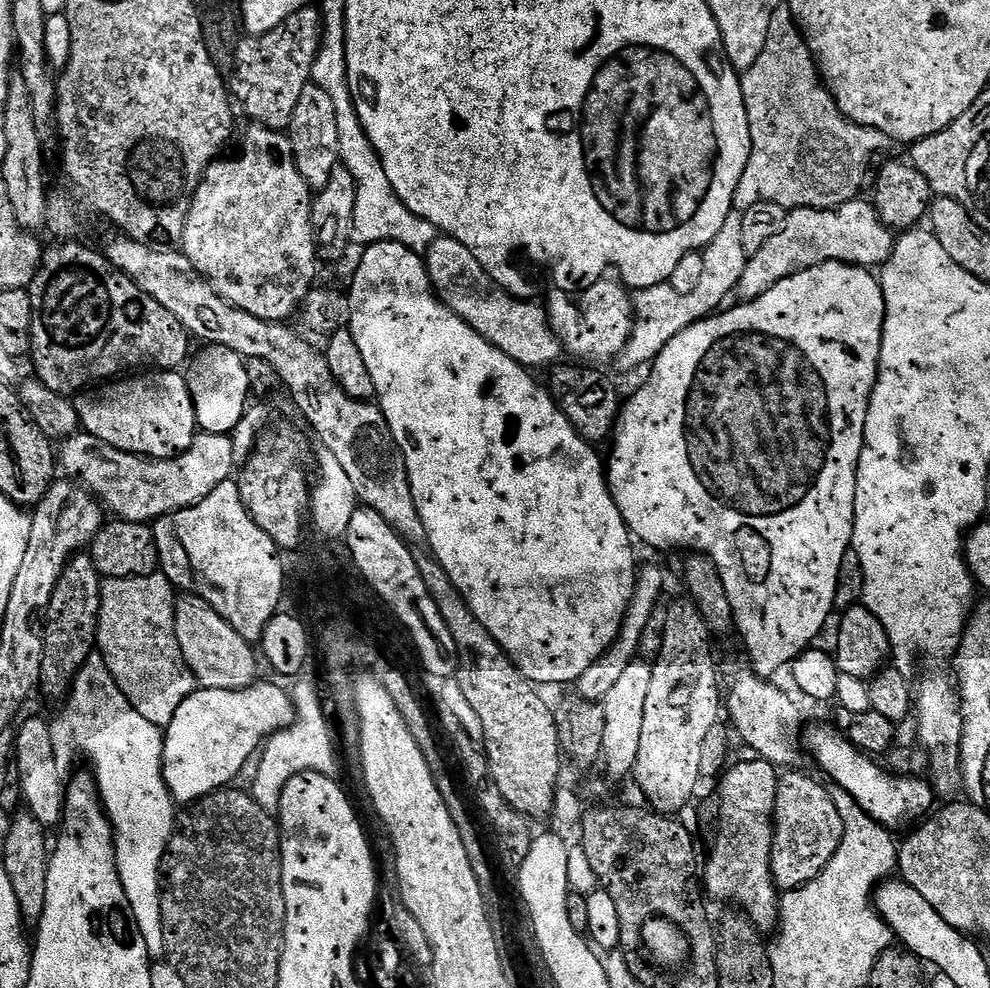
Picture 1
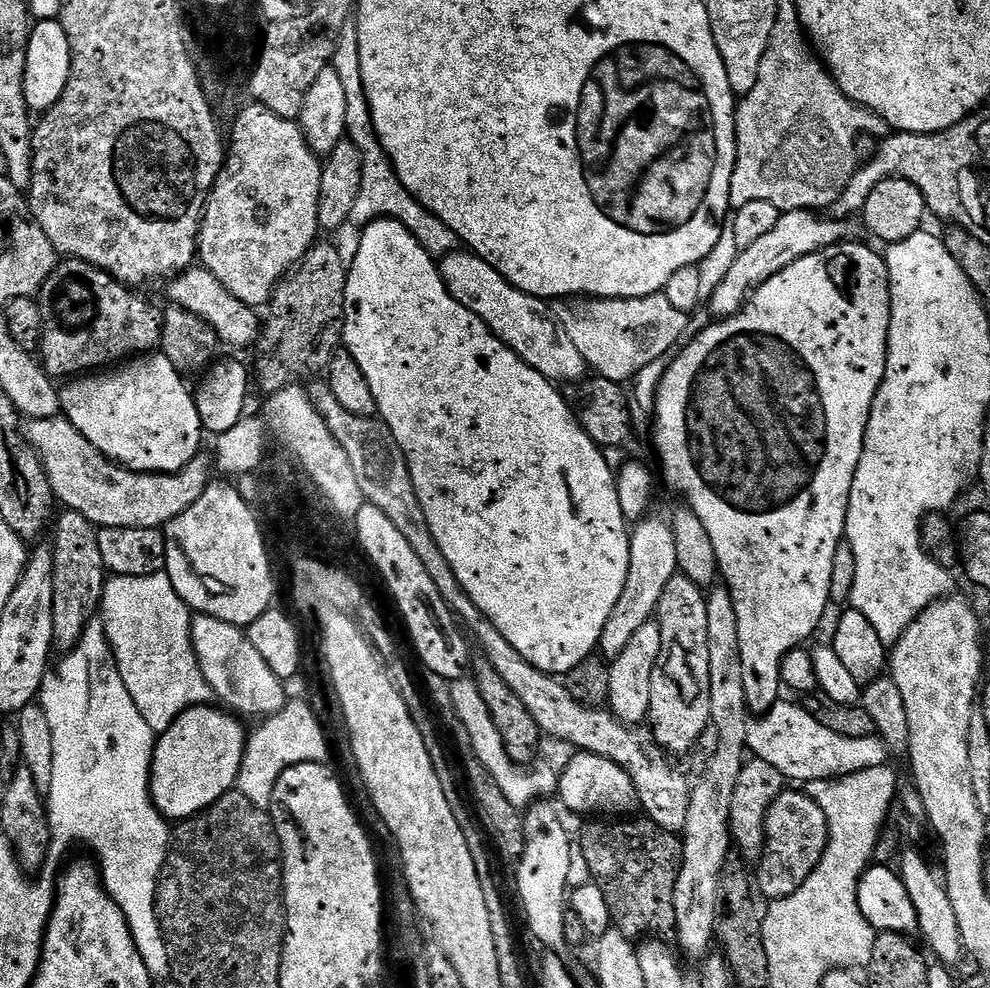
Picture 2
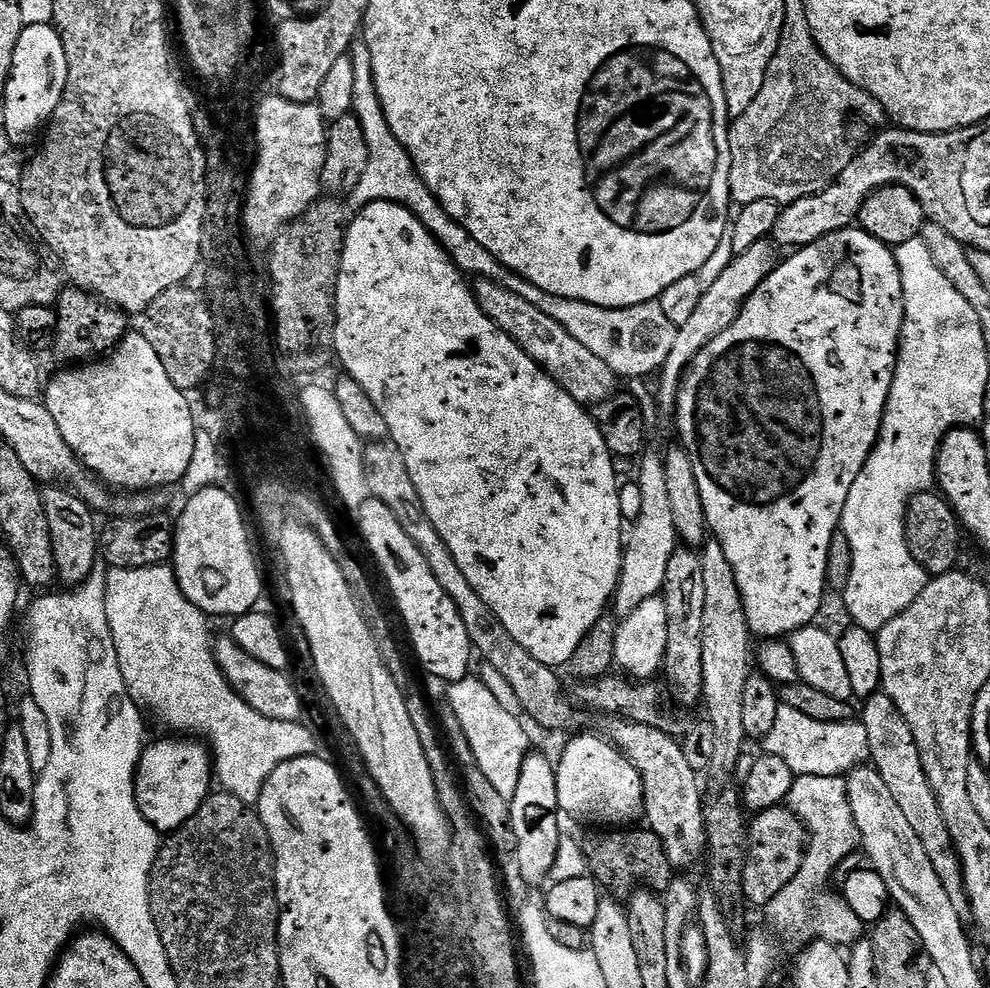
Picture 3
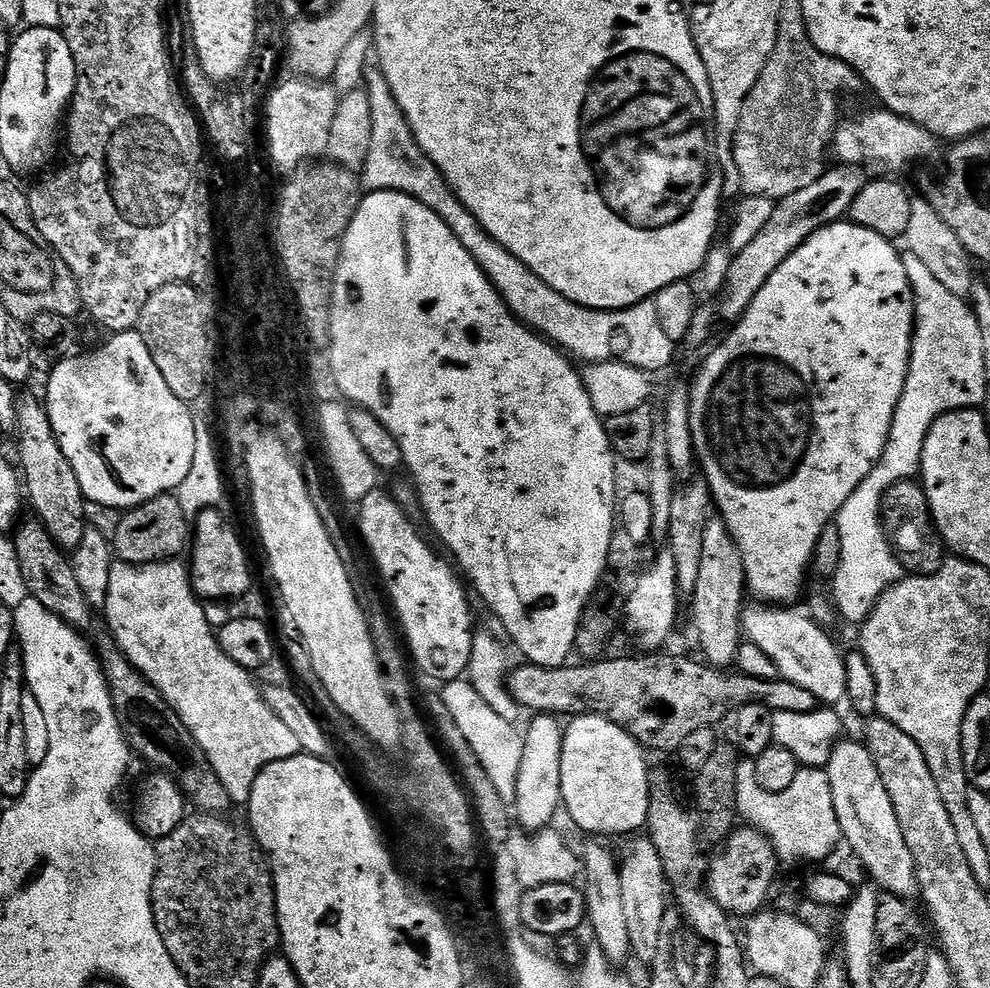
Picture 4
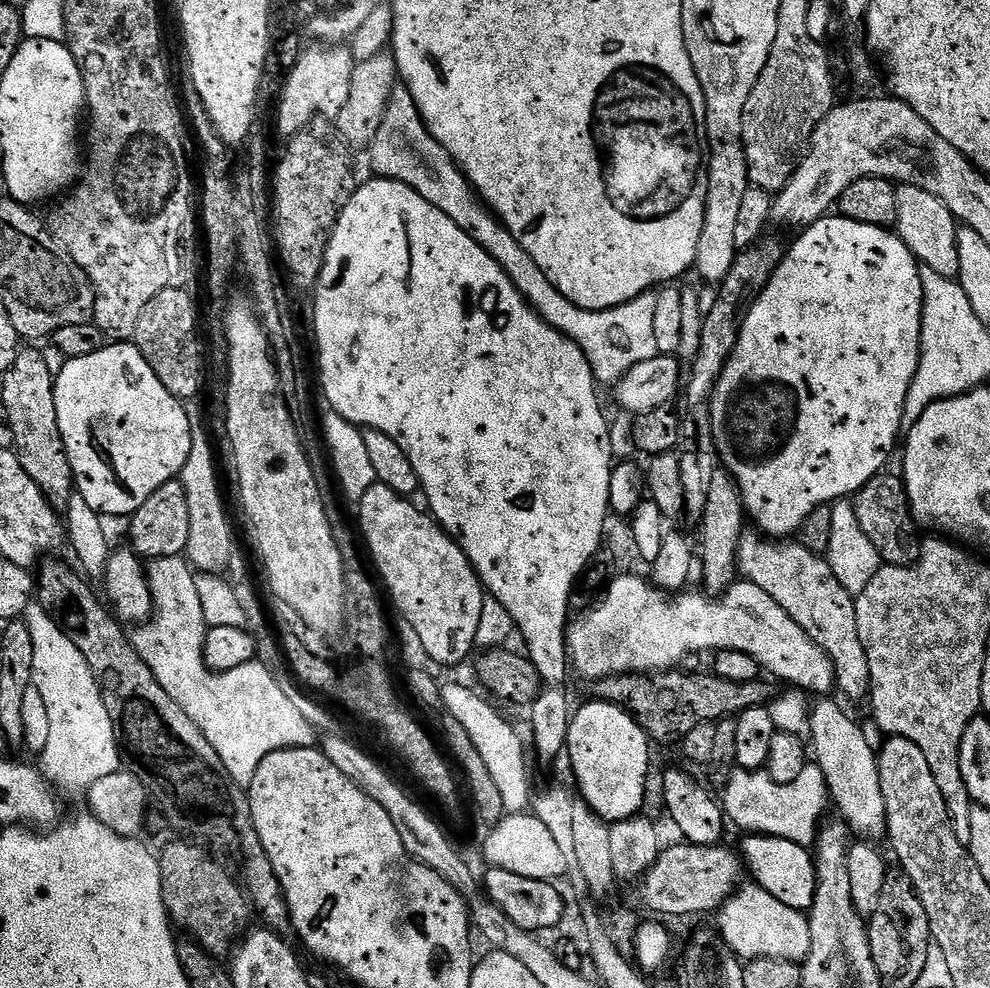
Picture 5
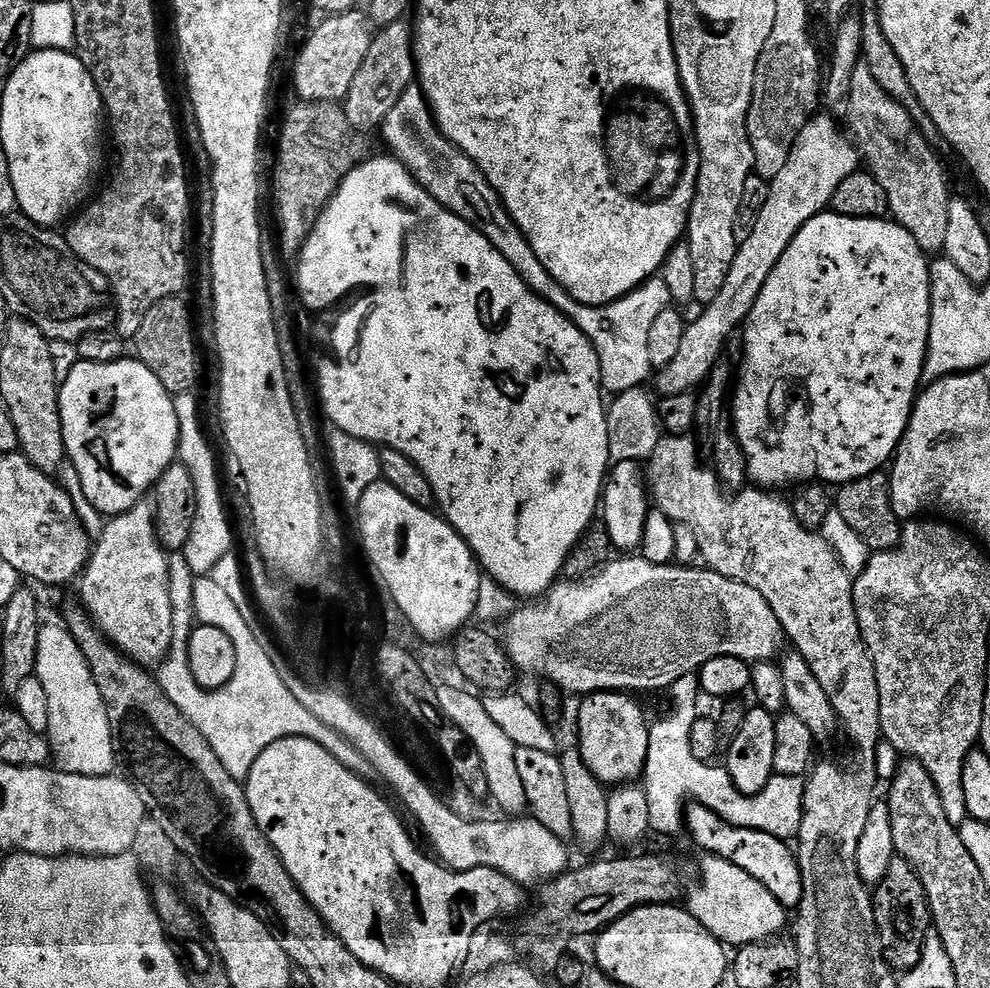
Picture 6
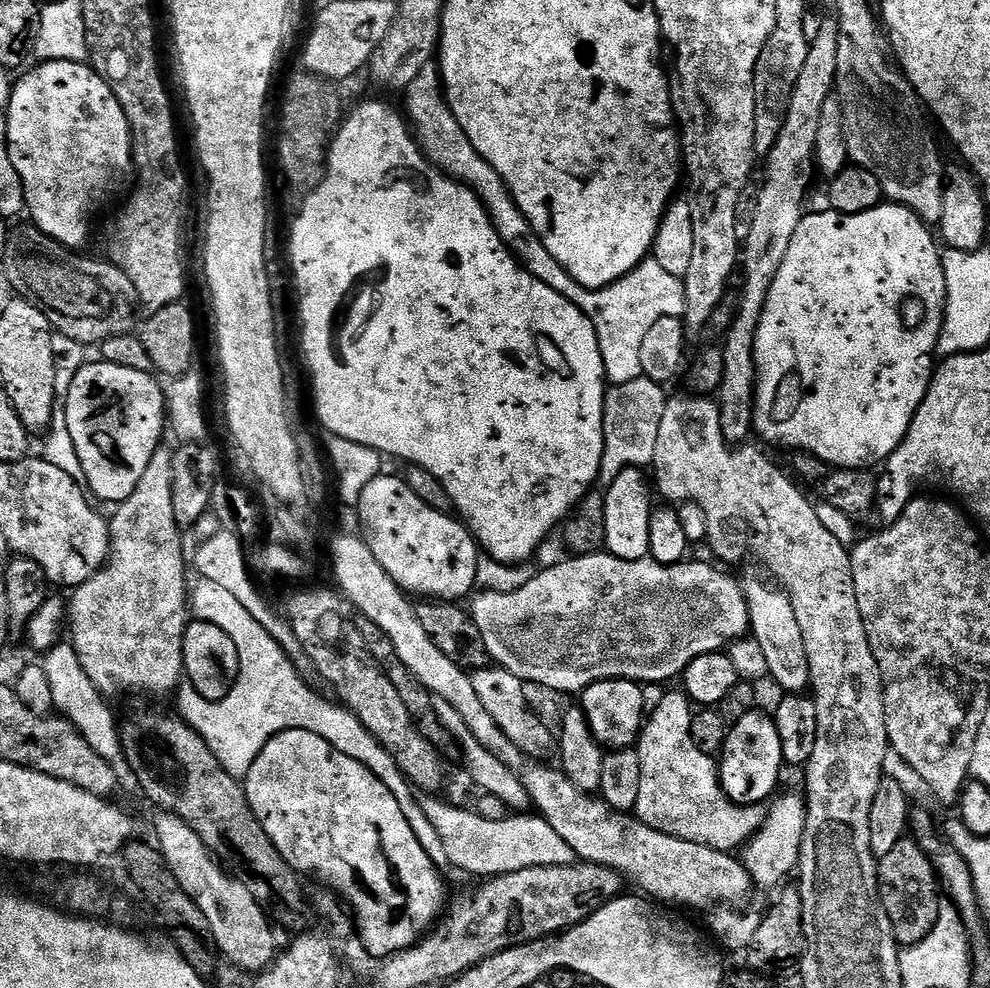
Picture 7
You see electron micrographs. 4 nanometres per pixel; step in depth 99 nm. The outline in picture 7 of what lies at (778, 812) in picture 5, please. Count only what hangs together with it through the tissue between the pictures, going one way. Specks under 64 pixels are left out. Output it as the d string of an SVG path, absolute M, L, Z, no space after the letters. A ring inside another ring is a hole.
M683 691L668 692L656 704L656 709L649 711L646 716L646 723L640 730L640 739L638 741L638 751L640 753L640 770L641 778L638 786L638 800L634 809L634 815L637 820L642 821L648 828L658 830L667 836L680 838L686 842L696 842L698 846L706 846L707 848L716 848L719 852L731 853L732 848L739 849L746 841L750 840L755 835L761 824L764 823L766 815L765 809L760 806L745 806L742 804L734 804L724 794L724 789L720 787L720 775L718 773L718 764L715 759L706 754L702 754L702 750L698 750L698 746L694 746L694 738L690 738L690 722L694 715L694 705Z

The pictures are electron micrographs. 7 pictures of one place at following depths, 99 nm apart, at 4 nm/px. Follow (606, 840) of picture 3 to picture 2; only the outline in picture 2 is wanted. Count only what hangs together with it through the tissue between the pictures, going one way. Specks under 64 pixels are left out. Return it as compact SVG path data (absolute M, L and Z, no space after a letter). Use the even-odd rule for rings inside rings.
M597 820L585 826L578 836L582 854L589 863L592 879L605 895L606 906L610 909L613 927L625 934L630 941L637 941L648 930L662 920L664 931L671 933L676 926L674 914L674 886L681 872L681 856L684 853L683 839L675 832L667 831L652 820Z

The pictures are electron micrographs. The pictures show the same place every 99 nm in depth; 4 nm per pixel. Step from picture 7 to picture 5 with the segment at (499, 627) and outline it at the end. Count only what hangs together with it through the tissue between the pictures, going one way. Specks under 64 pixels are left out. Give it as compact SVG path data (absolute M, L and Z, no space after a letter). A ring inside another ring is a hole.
M640 576L618 577L601 598L600 604L594 605L581 620L573 619L569 623L566 633L568 659L571 667L575 671L577 668L585 676L585 681L601 680L603 676L627 676L629 672L666 672L683 665L680 663L695 652L715 654L738 650L742 654L750 654L750 658L757 660L765 673L773 672L778 679L785 680L785 685L795 686L805 693L817 692L817 697L824 698L831 693L828 691L836 688L832 657L823 652L809 638L806 630L802 630L802 626L798 626L798 622L794 622L794 618L790 618L790 614L756 584L737 582L719 598L713 598L703 591L689 590L670 598L663 588L645 580Z

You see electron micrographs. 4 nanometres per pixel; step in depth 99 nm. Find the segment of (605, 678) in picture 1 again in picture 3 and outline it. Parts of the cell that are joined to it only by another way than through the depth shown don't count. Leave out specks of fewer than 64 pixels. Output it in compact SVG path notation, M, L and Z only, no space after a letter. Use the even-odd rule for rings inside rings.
M659 459L646 461L638 483L642 494L642 510L640 517L631 525L630 535L626 540L620 581L616 584L614 597L615 615L620 618L634 614L634 610L638 610L638 606L642 606L646 598L661 595L666 582L666 566L670 566L670 558L678 547L663 463Z

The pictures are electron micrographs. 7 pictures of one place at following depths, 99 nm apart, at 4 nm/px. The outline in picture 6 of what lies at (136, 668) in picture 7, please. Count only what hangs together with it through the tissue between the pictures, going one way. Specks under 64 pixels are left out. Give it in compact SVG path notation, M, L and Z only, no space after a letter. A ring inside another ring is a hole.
M151 499L138 501L121 516L111 517L100 531L98 539L88 557L88 565L79 577L79 599L100 627L106 639L135 664L159 666L163 664L172 649L174 638L174 610L170 606L170 574L168 573L169 553L164 551L156 536L156 506Z

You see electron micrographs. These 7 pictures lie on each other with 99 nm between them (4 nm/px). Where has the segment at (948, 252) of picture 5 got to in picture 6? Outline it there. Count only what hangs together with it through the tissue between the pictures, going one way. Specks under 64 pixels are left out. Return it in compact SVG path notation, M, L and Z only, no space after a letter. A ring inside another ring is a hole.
M862 62L854 70L854 78L850 78L846 123L867 171L886 190L891 219L910 230L914 242L926 254L943 253L950 211L948 176L927 138L916 129L911 114L880 85L868 62Z

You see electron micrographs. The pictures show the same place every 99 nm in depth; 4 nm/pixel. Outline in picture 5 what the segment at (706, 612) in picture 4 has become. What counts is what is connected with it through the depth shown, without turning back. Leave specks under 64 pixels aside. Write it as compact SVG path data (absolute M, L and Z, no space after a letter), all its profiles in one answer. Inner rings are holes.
M719 468L714 474L714 483L710 485L710 490L706 494L706 510L702 527L704 527L704 584L703 587L712 594L723 594L737 583L738 580L738 550L740 549L740 540L744 537L746 531L746 513L744 511L744 503L740 497L740 489L736 486L736 479L723 468Z

